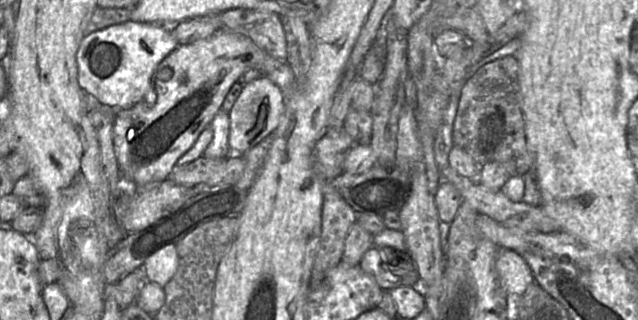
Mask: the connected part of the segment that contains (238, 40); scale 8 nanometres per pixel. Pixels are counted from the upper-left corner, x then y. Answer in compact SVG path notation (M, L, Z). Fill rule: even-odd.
M221 30L207 38L179 45L155 69L151 79L152 88L143 100L131 108L119 109L115 114L113 144L120 173L131 178L137 187L168 179L177 160L194 144L222 109L231 87L252 66L261 72L261 76L266 75L277 84L285 98L291 95L296 79L288 62L272 57L244 35Z

